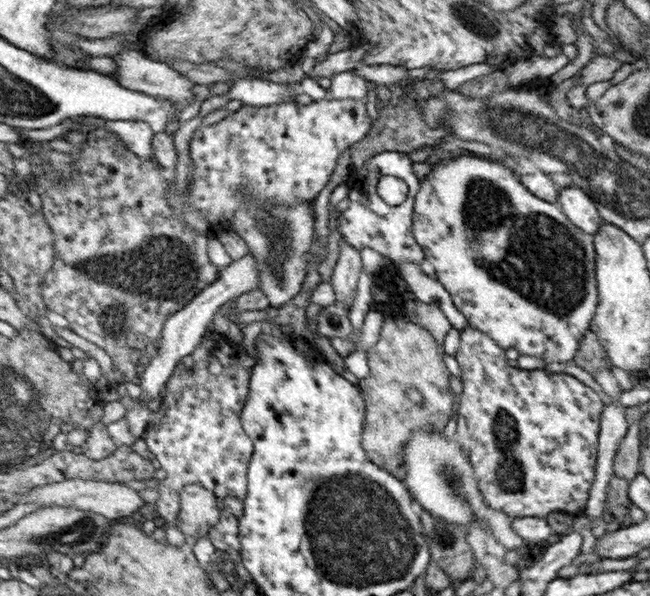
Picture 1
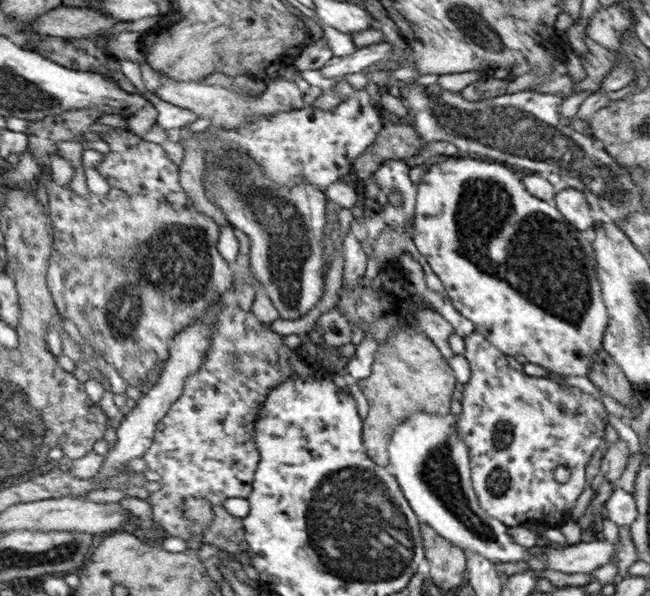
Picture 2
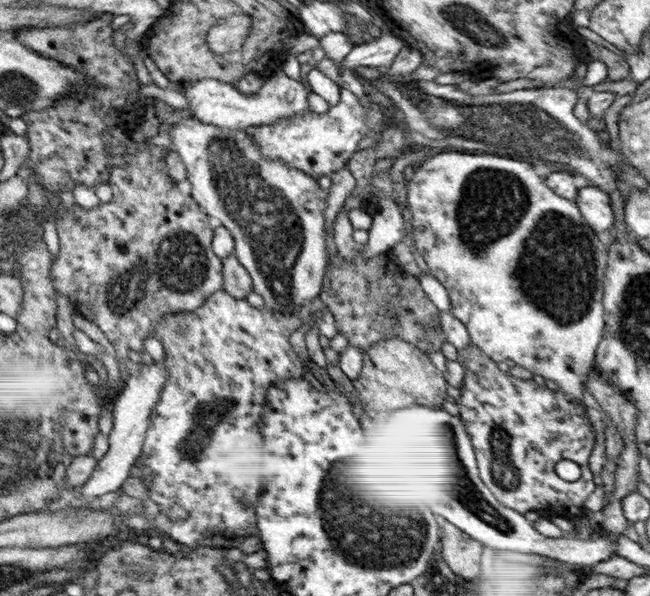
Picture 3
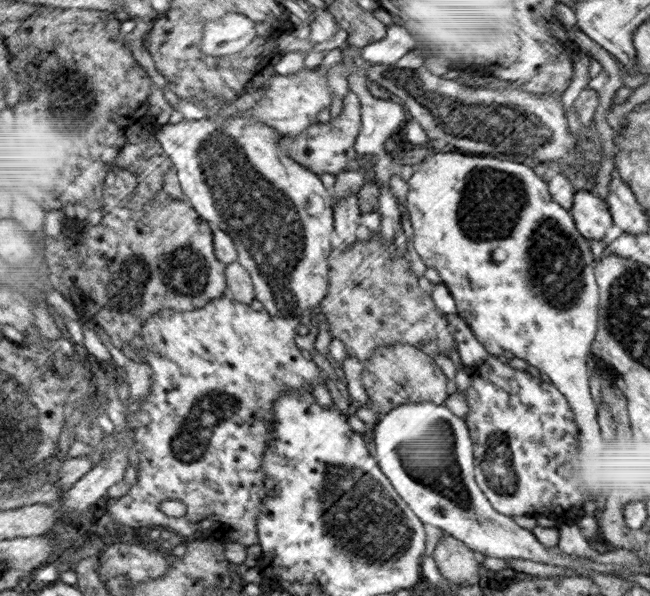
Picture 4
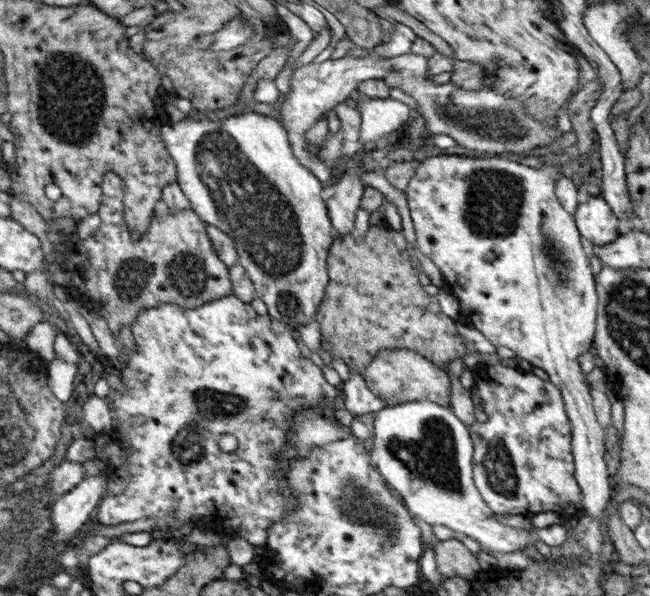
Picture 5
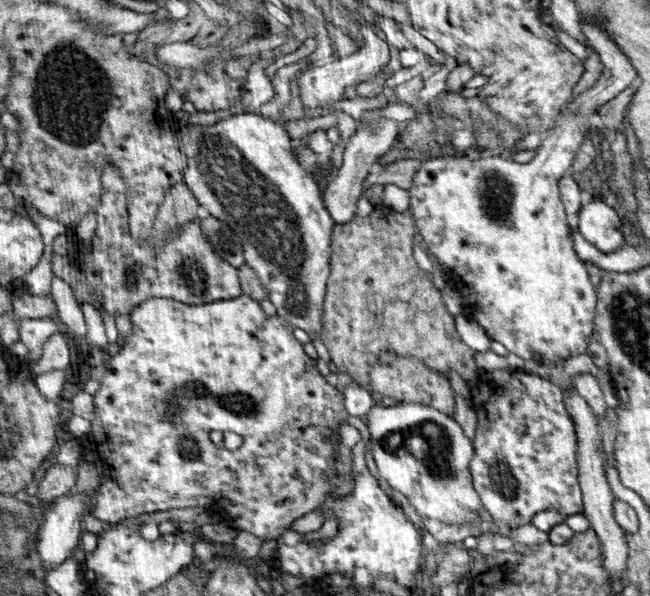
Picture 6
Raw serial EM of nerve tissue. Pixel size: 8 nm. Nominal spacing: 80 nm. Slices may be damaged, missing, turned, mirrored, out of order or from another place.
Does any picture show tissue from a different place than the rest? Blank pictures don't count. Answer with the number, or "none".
none

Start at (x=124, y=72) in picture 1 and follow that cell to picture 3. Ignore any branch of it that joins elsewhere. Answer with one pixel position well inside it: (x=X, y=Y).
(x=220, y=104)

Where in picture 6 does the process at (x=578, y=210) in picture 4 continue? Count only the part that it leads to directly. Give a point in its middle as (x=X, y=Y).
(x=600, y=226)

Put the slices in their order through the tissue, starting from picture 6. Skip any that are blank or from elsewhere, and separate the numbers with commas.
6, 5, 4, 3, 2, 1

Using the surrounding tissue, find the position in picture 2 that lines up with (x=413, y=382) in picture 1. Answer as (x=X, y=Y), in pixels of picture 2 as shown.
(x=414, y=379)

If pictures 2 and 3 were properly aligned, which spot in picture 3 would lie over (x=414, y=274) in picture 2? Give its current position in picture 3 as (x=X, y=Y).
(x=410, y=271)

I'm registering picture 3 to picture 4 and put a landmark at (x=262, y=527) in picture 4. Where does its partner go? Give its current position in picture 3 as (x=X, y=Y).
(x=271, y=528)

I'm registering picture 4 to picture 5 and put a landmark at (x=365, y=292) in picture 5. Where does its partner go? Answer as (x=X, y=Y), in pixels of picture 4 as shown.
(x=365, y=292)

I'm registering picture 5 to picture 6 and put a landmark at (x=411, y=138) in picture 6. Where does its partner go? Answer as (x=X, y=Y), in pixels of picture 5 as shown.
(x=414, y=139)

